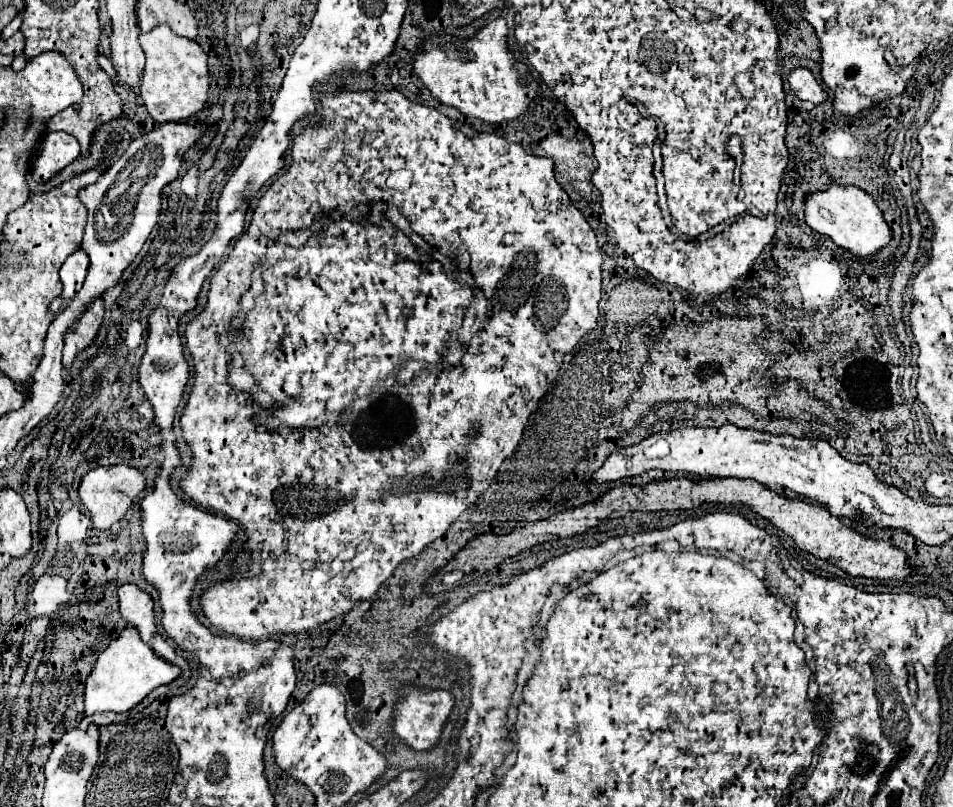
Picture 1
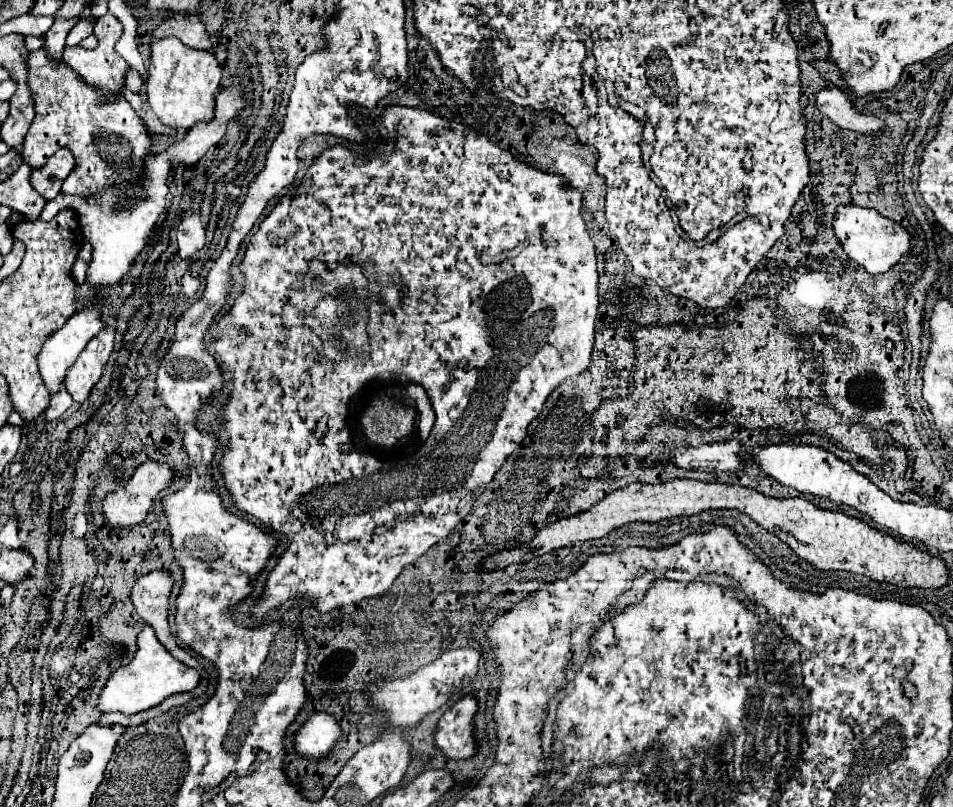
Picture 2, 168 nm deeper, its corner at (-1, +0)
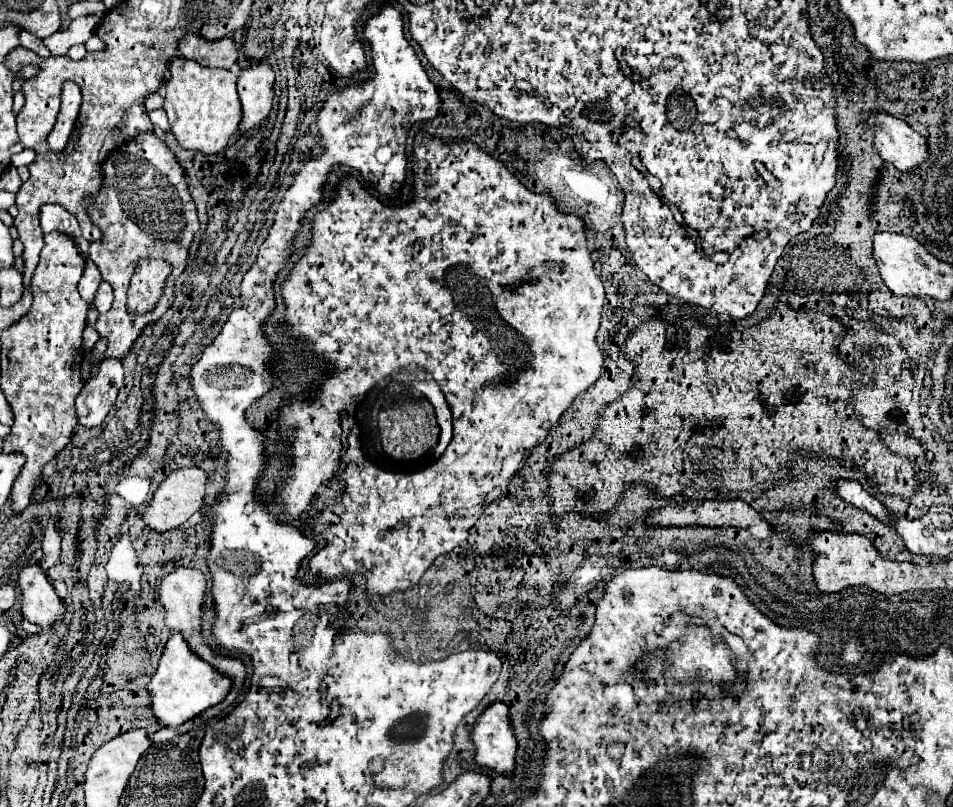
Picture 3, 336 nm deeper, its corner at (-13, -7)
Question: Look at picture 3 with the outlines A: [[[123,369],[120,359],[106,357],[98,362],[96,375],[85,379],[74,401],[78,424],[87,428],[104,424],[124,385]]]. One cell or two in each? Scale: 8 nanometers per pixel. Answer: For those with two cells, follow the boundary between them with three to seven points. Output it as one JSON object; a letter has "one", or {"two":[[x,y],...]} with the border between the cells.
{"A":"one"}

